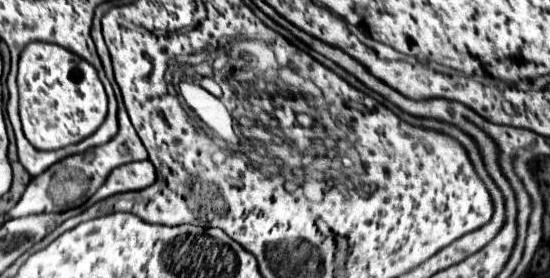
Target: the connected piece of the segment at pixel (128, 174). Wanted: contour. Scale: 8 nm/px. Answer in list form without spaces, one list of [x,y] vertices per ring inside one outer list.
[[[151,161],[143,163],[127,163],[123,167],[117,167],[111,171],[111,175],[107,177],[107,181],[99,187],[99,191],[87,201],[87,207],[91,207],[93,203],[107,199],[111,195],[123,193],[123,191],[141,191],[149,185],[155,183],[155,167]]]

